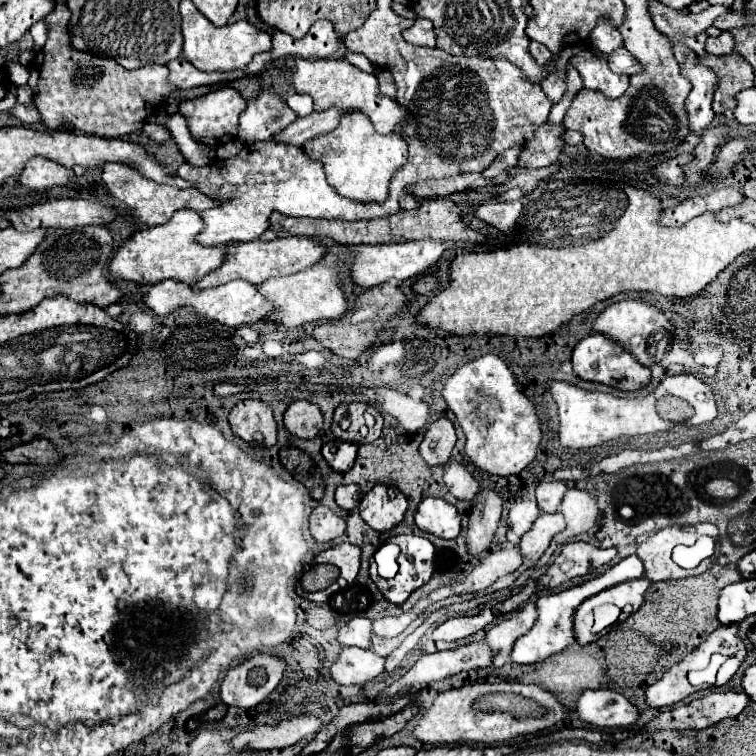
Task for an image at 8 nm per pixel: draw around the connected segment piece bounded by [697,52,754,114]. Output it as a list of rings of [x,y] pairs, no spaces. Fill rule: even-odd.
[[[735,52],[735,54],[727,54],[727,56],[705,56],[705,58],[697,58],[701,64],[709,66],[715,74],[717,74],[717,90],[713,96],[713,110],[715,114],[723,114],[725,110],[733,110],[737,100],[735,96],[741,90],[747,90],[754,86],[753,68]]]

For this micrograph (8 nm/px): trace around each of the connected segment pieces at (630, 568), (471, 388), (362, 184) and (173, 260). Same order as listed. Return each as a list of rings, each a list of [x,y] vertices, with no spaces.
[[[627,556],[619,564],[611,566],[605,574],[601,574],[601,576],[597,576],[597,578],[581,584],[581,586],[575,586],[575,588],[563,590],[559,594],[549,594],[549,596],[539,598],[537,600],[537,610],[539,610],[537,622],[535,622],[535,626],[525,636],[521,636],[515,642],[513,652],[511,652],[511,660],[515,664],[535,664],[535,662],[543,662],[545,658],[553,656],[555,652],[561,652],[565,646],[569,646],[569,644],[575,642],[573,640],[573,614],[575,614],[575,608],[583,600],[587,600],[587,598],[591,598],[591,596],[595,596],[595,594],[599,594],[599,592],[603,592],[603,590],[607,590],[611,586],[617,586],[621,582],[643,578],[643,574],[645,574],[643,562],[637,556]]]
[[[483,354],[457,368],[443,388],[443,398],[467,436],[467,456],[481,470],[509,476],[531,464],[541,440],[539,418],[533,404],[519,390],[513,372],[499,356]]]
[[[349,112],[343,116],[339,128],[327,136],[317,136],[303,144],[303,150],[321,160],[327,172],[327,182],[343,196],[357,202],[383,202],[389,194],[389,180],[407,162],[407,142],[399,132],[379,134],[373,122],[363,112]]]
[[[179,210],[175,216],[161,224],[151,226],[145,230],[135,232],[133,238],[129,238],[123,246],[119,246],[117,254],[113,256],[109,264],[111,278],[119,280],[133,280],[139,284],[155,284],[165,278],[177,278],[189,284],[199,282],[205,274],[219,268],[227,260],[227,246],[229,244],[217,244],[217,246],[203,246],[197,236],[203,232],[203,218],[197,210]]]

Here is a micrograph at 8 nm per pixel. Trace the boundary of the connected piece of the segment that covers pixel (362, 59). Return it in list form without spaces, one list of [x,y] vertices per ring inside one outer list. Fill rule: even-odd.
[[[345,49],[344,58],[364,72],[371,74],[374,73],[374,75],[377,75],[380,71],[380,69],[371,64],[371,62],[369,62],[369,60],[363,54],[352,53]]]

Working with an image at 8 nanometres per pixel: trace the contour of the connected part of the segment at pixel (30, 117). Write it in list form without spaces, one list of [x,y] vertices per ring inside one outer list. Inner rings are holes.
[[[15,104],[9,112],[13,118],[25,122],[25,124],[37,124],[41,118],[39,118],[39,112],[33,104]]]

